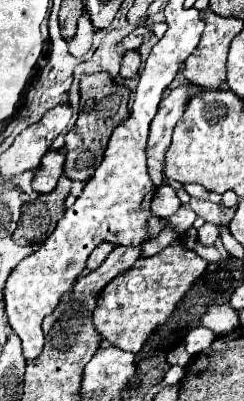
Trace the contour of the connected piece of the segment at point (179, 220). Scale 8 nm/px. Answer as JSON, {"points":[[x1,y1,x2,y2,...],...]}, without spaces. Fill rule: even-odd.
{"points":[[184,204,179,207,179,211,175,215,167,217,167,225,173,225,179,231,179,235,181,235,183,231,187,231,193,225,195,217,197,217,195,211,189,205]]}

